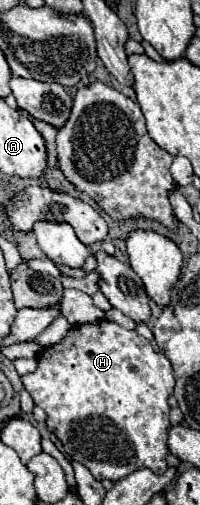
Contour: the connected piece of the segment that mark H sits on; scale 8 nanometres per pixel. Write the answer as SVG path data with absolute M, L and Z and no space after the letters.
M106 319L74 325L60 343L44 347L38 355L36 371L22 375L20 379L34 403L46 411L46 425L62 443L64 455L70 461L78 461L88 467L96 481L110 479L116 483L144 467L156 475L162 475L168 469L168 397L174 389L172 365L164 353L154 351L152 345L136 331L128 331Z

